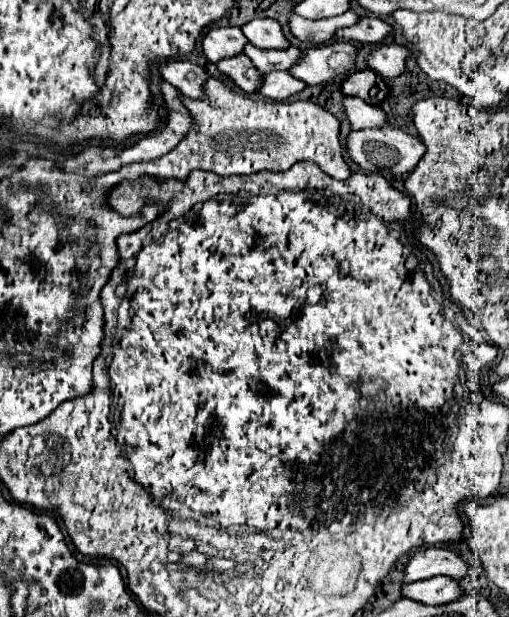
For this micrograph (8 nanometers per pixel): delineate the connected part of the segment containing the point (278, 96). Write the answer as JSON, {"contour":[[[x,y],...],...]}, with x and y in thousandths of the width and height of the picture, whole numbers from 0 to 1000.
{"contour":[[[544,113],[536,120],[521,120],[521,133],[513,139],[513,152],[528,156],[536,162],[564,162],[576,152],[587,152],[591,146],[599,146],[603,136],[583,130],[580,123],[572,123],[560,113]]]}

